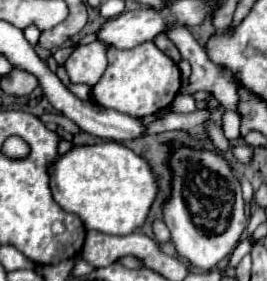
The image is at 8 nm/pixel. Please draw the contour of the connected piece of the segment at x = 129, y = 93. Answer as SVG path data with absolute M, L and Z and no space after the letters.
M152 41L140 43L134 49L108 51L108 67L102 79L92 87L92 101L100 107L116 109L130 117L144 117L168 107L182 87L182 77L176 63L162 53Z

